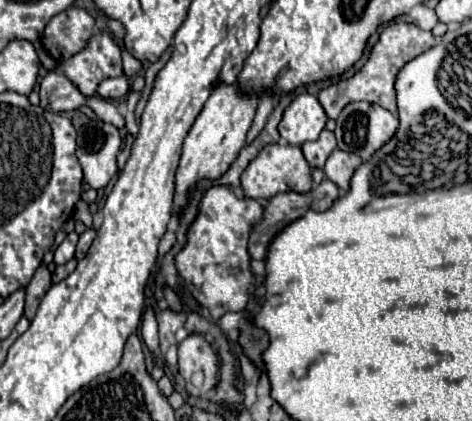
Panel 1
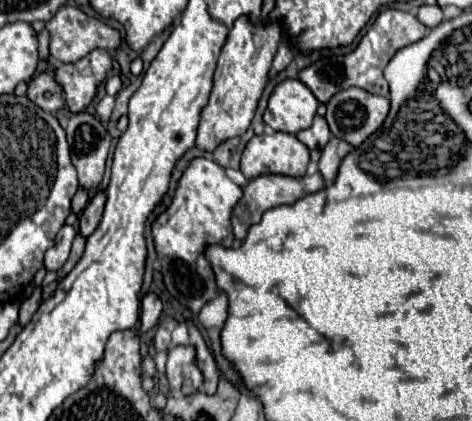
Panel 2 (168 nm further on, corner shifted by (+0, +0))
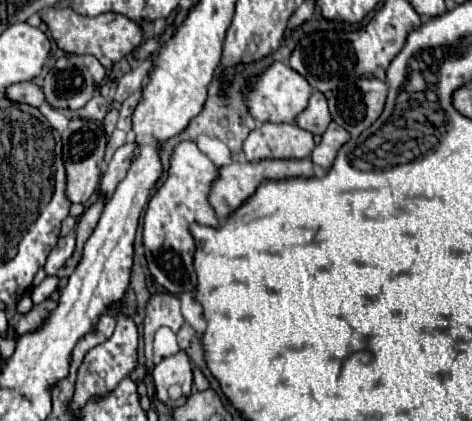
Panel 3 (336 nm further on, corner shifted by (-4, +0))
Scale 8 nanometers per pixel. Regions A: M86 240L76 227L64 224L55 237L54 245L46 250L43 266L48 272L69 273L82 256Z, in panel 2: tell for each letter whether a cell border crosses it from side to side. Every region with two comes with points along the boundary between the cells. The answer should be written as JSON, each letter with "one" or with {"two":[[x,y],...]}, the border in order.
{"A":{"two":[[78,231],[72,239],[70,252],[60,268],[60,272]]}}

